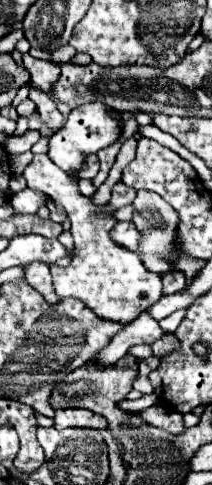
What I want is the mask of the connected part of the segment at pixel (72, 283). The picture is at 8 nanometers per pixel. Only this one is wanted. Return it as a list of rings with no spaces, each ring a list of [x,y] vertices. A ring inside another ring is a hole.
[[[36,154],[34,160],[26,166],[24,178],[28,188],[44,192],[54,202],[62,204],[72,220],[72,236],[76,244],[76,258],[66,268],[52,266],[54,290],[60,298],[78,298],[82,300],[98,318],[128,324],[136,320],[144,310],[156,304],[162,298],[162,280],[158,274],[150,274],[140,258],[118,244],[112,242],[110,230],[116,224],[116,218],[110,214],[104,218],[100,214],[102,206],[94,206],[90,198],[78,192],[78,180],[66,176],[46,154]]]

